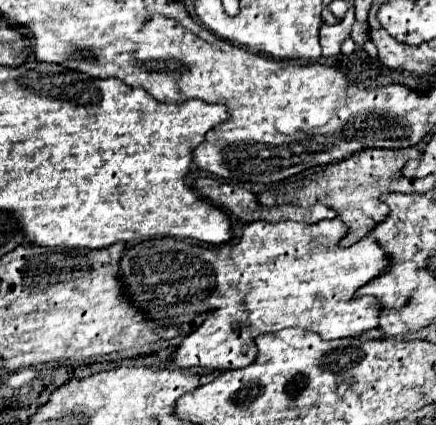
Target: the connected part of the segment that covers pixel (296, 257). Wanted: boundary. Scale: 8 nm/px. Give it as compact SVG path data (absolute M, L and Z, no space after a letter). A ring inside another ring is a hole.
M333 218L333 220L323 220L319 224L303 224L303 222L279 222L279 224L269 224L269 222L263 222L263 220L255 220L247 226L243 226L243 234L237 242L231 242L231 244L225 244L225 248L219 248L225 250L225 258L219 260L215 258L215 262L211 262L211 272L215 272L215 288L211 288L211 296L207 296L207 312L205 312L205 320L203 324L193 330L187 338L181 340L181 344L171 352L171 364L179 366L179 368L209 368L209 370L231 370L231 368L243 368L247 364L253 362L253 338L257 334L275 334L283 328L303 328L303 330L313 330L317 332L323 340L335 340L335 338L349 338L349 336L359 336L361 332L365 330L371 330L377 326L377 316L379 316L379 302L351 302L353 300L353 294L357 288L361 288L363 284L367 284L369 280L373 280L375 276L383 274L387 270L387 254L379 248L379 244L375 242L375 238L371 236L365 236L361 242L355 242L353 246L349 248L339 248L337 242L345 236L347 232L347 226L341 224L339 218ZM229 302L239 302L239 306L243 308L243 316L237 314L237 308L233 308Z

